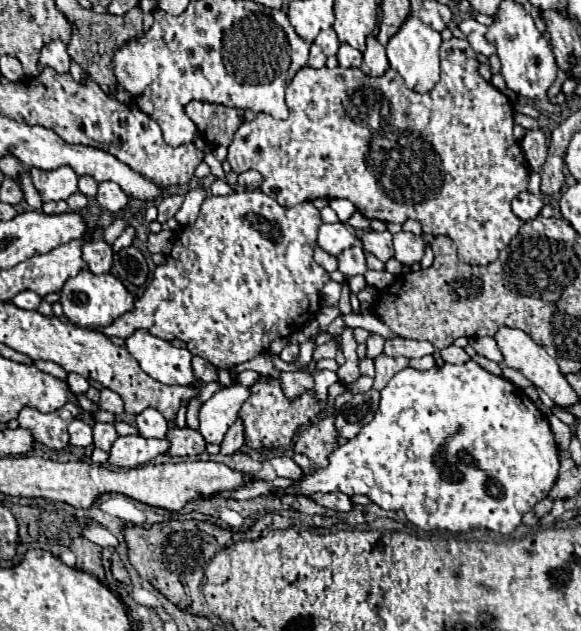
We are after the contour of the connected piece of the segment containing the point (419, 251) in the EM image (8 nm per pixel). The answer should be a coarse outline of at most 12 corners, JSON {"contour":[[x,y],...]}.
{"contour":[[394,234],[394,258],[412,266],[424,256],[424,240]]}

